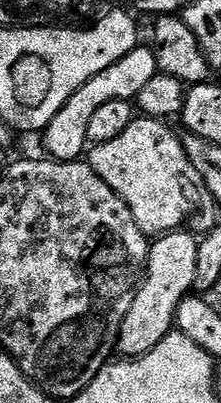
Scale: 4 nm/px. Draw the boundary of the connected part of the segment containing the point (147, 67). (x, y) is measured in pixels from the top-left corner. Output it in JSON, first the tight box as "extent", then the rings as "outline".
{"extent":[41,47,158,161],"outline":[[[139,47],[133,49],[124,59],[120,59],[112,67],[100,71],[80,91],[76,91],[56,111],[56,115],[46,124],[41,134],[42,141],[46,144],[45,156],[52,161],[76,161],[87,152],[88,149],[88,122],[91,121],[93,113],[104,103],[113,101],[133,102],[140,95],[140,90],[158,74],[158,61],[154,58],[153,48]]]}

